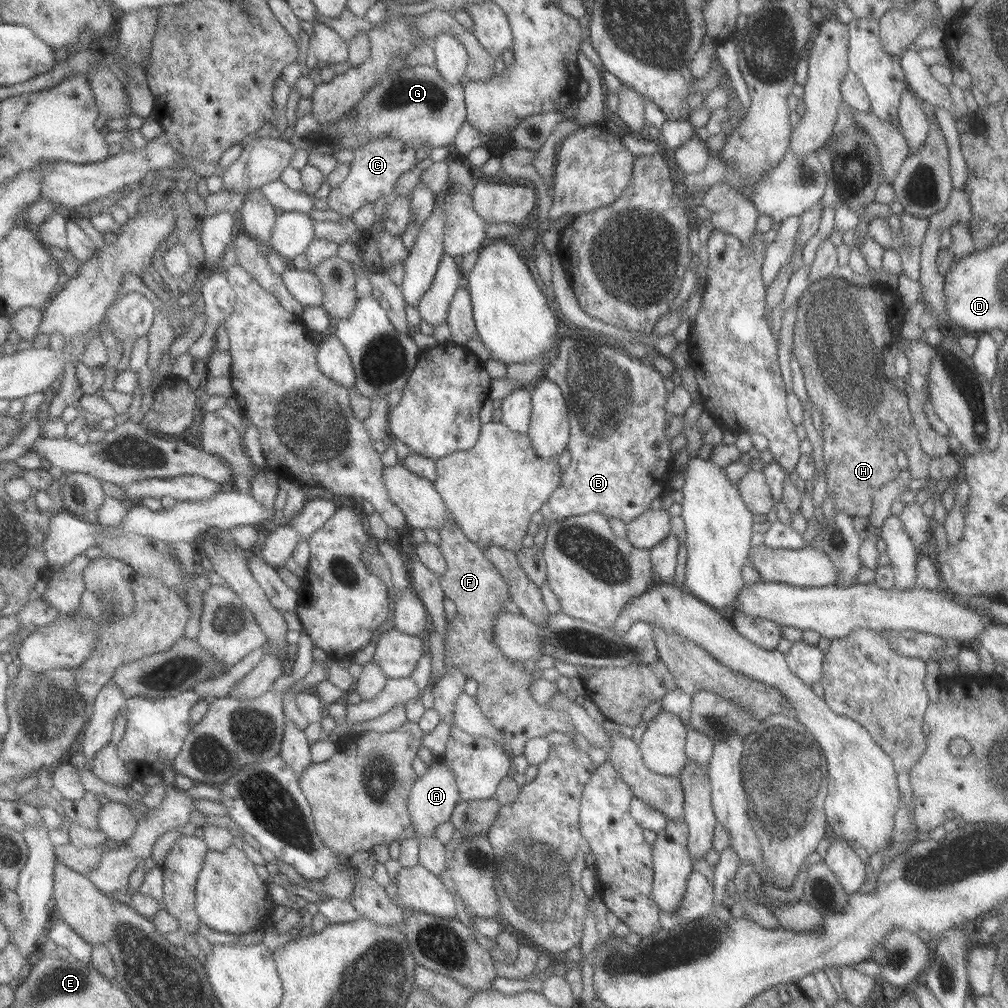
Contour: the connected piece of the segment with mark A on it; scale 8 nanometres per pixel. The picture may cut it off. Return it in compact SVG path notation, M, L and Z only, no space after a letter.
M441 757L437 763L429 766L426 773L418 777L418 780L411 789L410 812L412 823L416 836L426 836L431 838L435 836L437 826L447 822L452 817L457 804L461 801L461 792L458 788L458 782L453 774L452 768L447 766Z

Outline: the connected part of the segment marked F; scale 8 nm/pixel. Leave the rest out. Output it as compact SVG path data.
M444 526L439 530L442 541L439 548L442 550L448 564L448 570L440 579L440 583L446 598L451 599L458 608L458 615L448 621L446 628L447 636L445 638L445 675L451 672L451 668L461 670L467 678L474 680L478 684L478 692L475 695L482 712L489 718L489 721L495 725L497 731L501 731L503 741L510 748L510 754L514 756L523 756L526 751L527 743L536 737L549 737L551 733L573 734L576 732L575 726L569 714L557 712L551 706L537 704L533 694L531 694L531 684L533 676L525 668L525 664L515 664L507 660L507 656L501 652L495 640L496 620L500 614L507 612L505 604L502 602L511 602L510 584L502 577L502 572L492 563L492 560L486 555L475 541L472 541L459 526Z

